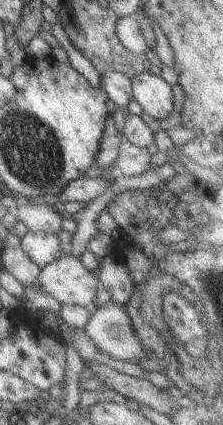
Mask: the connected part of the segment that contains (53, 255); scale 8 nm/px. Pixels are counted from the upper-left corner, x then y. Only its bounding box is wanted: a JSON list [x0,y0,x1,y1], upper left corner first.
[19,231,62,269]

